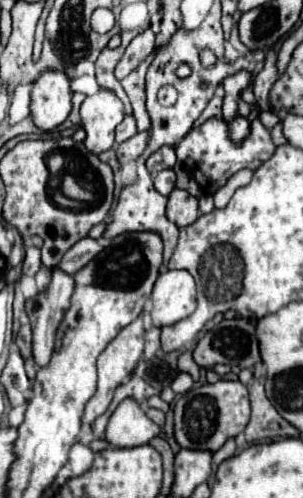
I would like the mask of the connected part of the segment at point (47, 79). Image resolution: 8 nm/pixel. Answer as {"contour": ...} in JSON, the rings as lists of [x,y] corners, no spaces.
{"contour":[[[43,72],[33,82],[31,92],[31,118],[35,126],[47,132],[63,124],[71,112],[71,96],[69,78],[63,72]]]}

